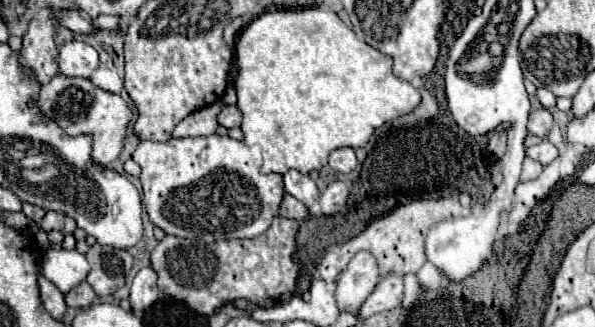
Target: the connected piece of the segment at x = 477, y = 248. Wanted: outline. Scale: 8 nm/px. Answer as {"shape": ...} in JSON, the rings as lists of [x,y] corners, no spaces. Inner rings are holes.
{"shape":[[[511,128],[508,130],[506,151],[500,158],[503,182],[499,188],[495,188],[493,196],[489,198],[487,206],[481,210],[481,214],[465,216],[465,218],[457,218],[457,220],[449,220],[449,222],[439,222],[437,226],[433,226],[433,230],[429,230],[429,238],[427,238],[427,246],[425,246],[427,260],[431,260],[435,266],[439,266],[449,280],[463,280],[481,268],[481,264],[491,256],[491,246],[495,242],[497,226],[499,226],[499,212],[511,210],[511,206],[513,206],[513,196],[515,196],[515,186],[519,184],[521,164],[509,162],[509,134],[511,134]]]}

